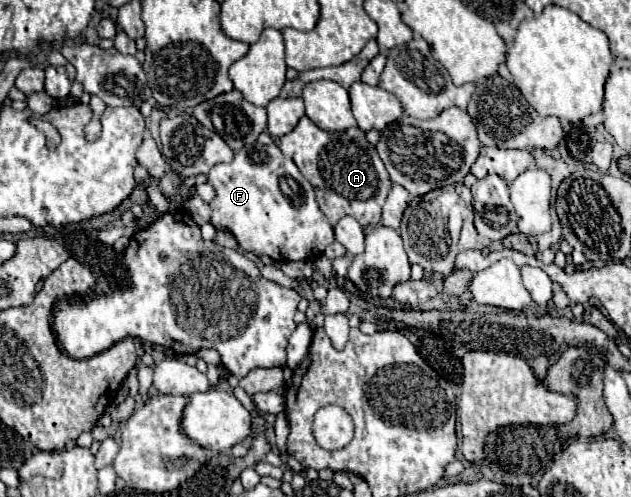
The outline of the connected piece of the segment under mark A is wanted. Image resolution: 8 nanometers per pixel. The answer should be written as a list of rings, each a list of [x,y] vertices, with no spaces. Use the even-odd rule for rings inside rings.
[[[301,117],[291,133],[279,137],[279,149],[285,157],[295,157],[295,165],[313,185],[319,207],[331,225],[335,225],[341,215],[355,217],[363,227],[381,221],[381,209],[391,191],[391,179],[375,147],[365,139],[365,133],[359,127],[341,133],[327,133],[309,117]]]

